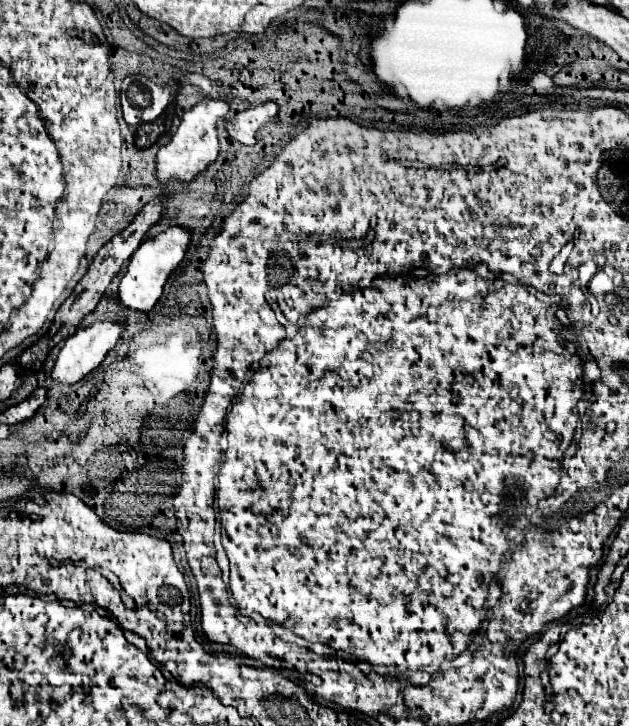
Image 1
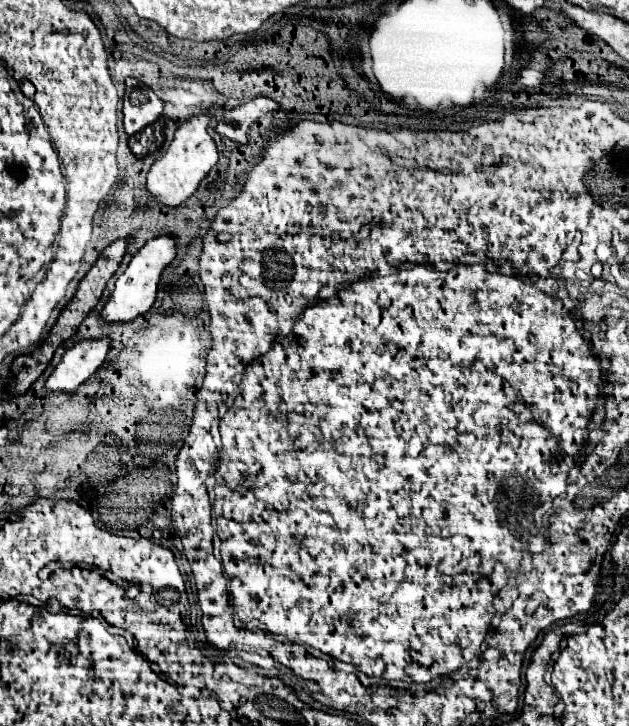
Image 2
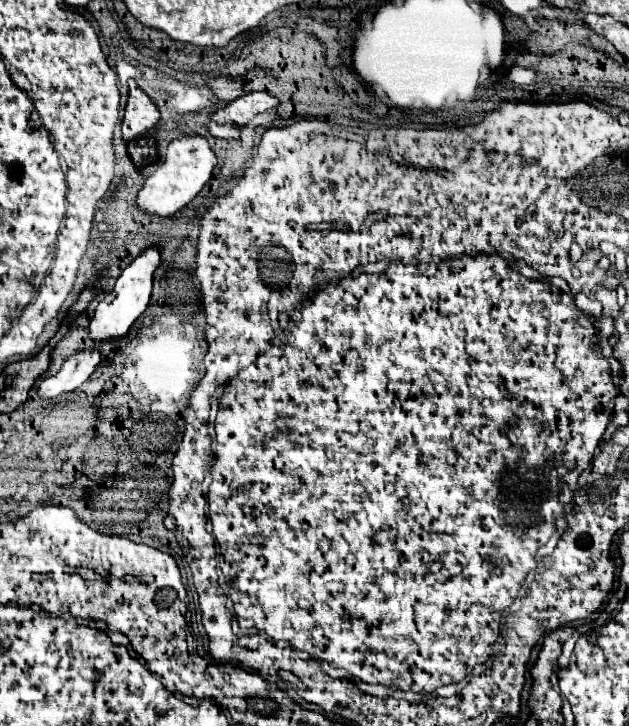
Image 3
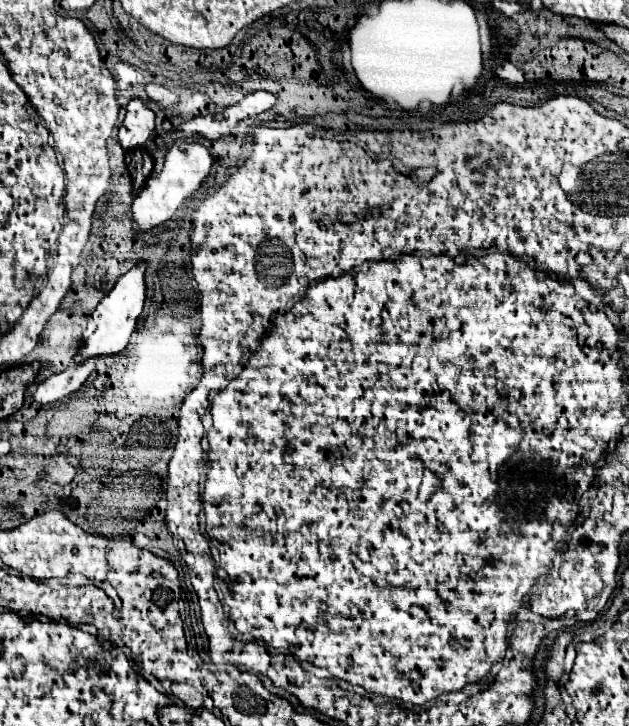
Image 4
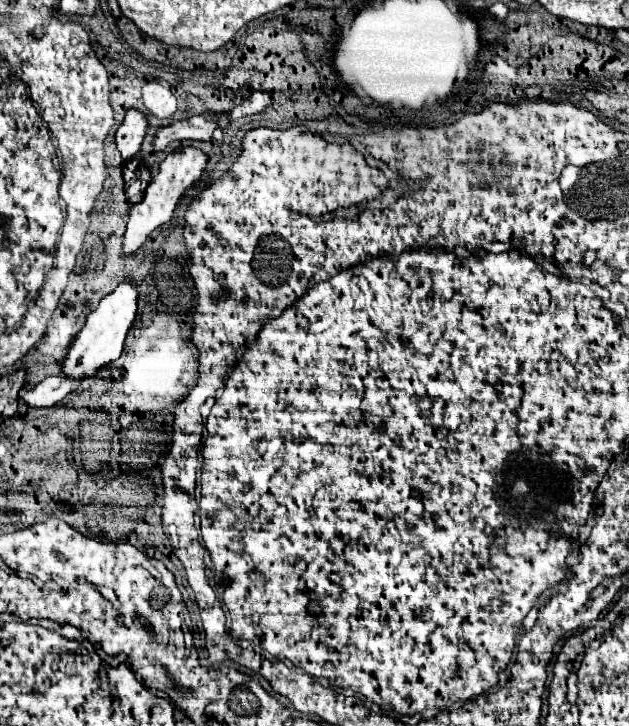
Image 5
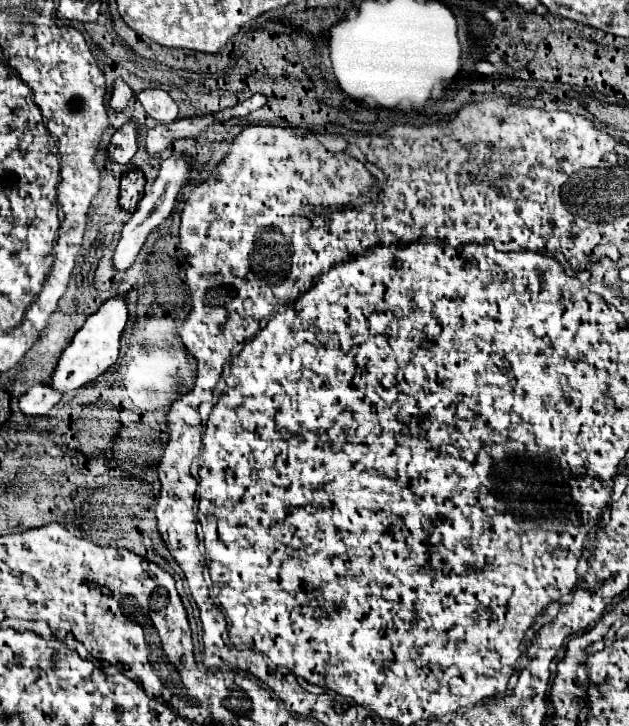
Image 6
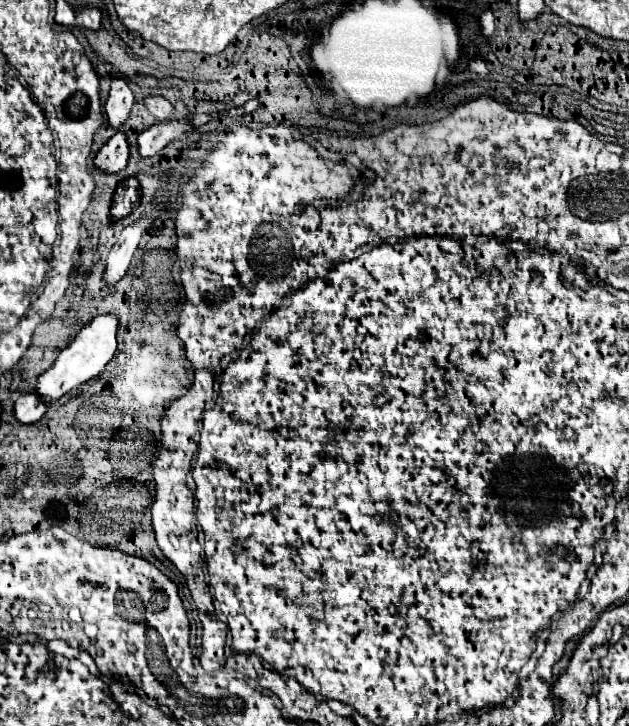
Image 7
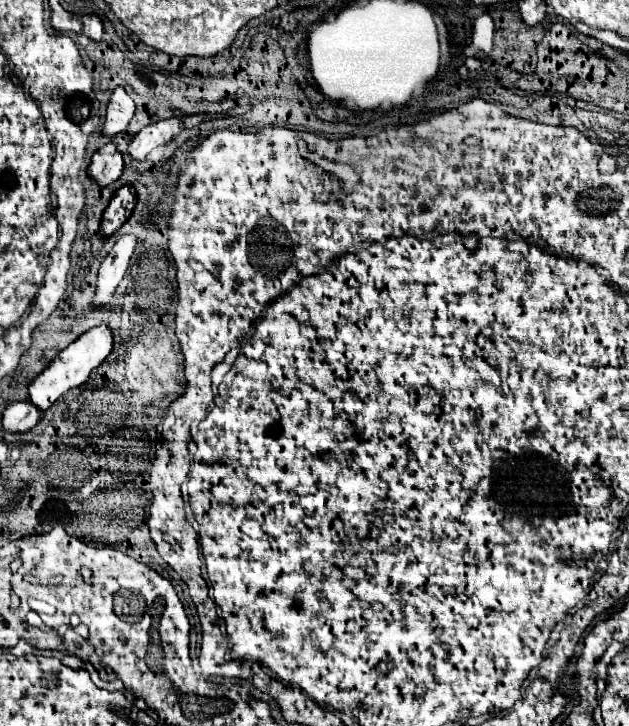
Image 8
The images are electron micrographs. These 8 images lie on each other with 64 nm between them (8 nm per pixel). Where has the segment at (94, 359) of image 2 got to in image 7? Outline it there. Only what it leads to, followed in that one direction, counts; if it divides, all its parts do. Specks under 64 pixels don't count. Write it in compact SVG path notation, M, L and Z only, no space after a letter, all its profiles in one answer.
M22 394L16 404L14 404L14 418L20 424L36 424L40 422L40 418L46 412L46 404L40 404L40 400L36 400L36 396L32 394Z

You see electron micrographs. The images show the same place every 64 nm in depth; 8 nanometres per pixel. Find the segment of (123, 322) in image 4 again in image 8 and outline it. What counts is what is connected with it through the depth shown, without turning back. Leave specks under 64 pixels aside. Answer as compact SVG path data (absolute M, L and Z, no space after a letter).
M96 326L90 328L86 334L82 334L76 342L72 342L68 348L58 352L58 356L34 378L34 382L28 386L28 402L32 402L40 412L46 412L62 394L66 394L72 388L78 388L84 384L90 376L90 372L106 360L106 356L112 352L112 334L108 326Z

